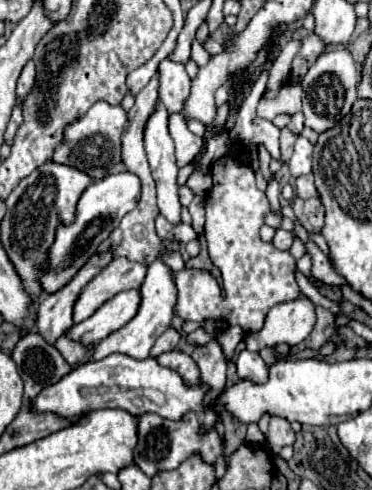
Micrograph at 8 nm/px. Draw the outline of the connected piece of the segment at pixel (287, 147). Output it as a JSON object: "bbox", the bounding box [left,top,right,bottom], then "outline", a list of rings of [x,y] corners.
{"bbox":[281,128,297,162],"outline":[[[283,128],[283,130],[281,130],[281,156],[283,156],[285,162],[291,158],[295,140],[297,140],[297,136],[295,136],[289,128]]]}

